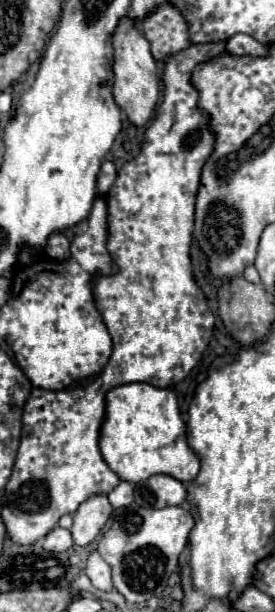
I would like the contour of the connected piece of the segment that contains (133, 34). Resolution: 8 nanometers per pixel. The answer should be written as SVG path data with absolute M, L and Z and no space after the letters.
M121 17L115 33L113 33L113 51L115 51L115 61L113 61L113 73L115 73L115 83L113 83L113 95L117 105L127 113L129 121L133 125L145 125L159 99L159 79L157 79L157 63L151 55L149 41L145 35L139 31L139 25L129 19Z

